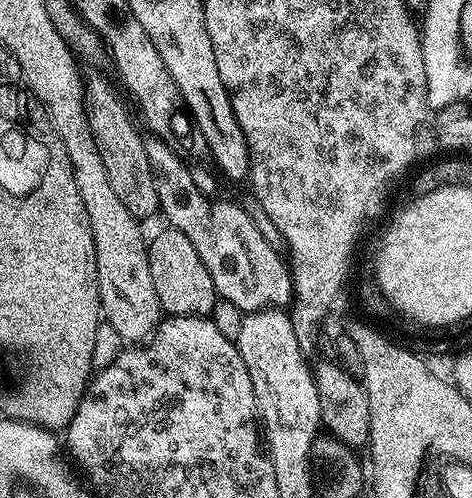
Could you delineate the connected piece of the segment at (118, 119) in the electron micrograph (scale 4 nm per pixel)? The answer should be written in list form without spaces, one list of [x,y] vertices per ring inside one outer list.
[[[89,78],[85,88],[85,103],[89,112],[89,123],[93,129],[99,150],[103,156],[103,162],[107,164],[107,176],[111,179],[111,188],[115,188],[115,196],[127,204],[127,212],[139,220],[146,220],[154,213],[160,211],[159,195],[155,190],[155,178],[151,172],[150,161],[147,160],[146,139],[137,131],[133,118],[129,115],[127,107],[121,103],[120,98],[113,92],[112,86],[101,78]]]

